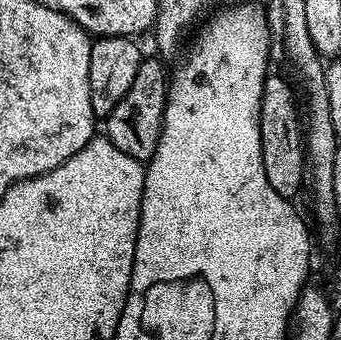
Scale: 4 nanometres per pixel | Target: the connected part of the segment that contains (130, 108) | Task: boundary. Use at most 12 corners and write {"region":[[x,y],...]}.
{"region":[[142,58],[104,134],[148,161],[165,116],[167,71]]}

